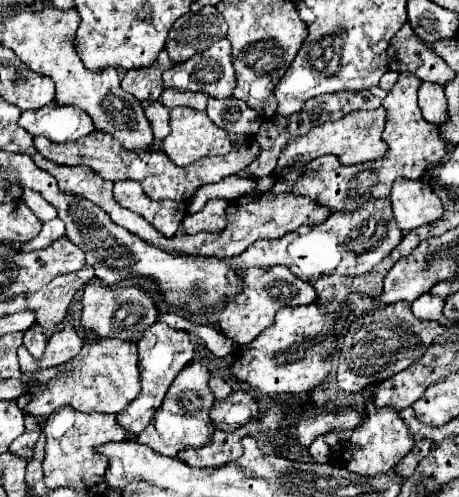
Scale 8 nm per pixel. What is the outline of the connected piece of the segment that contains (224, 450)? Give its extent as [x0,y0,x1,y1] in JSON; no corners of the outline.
[180,426,248,468]

